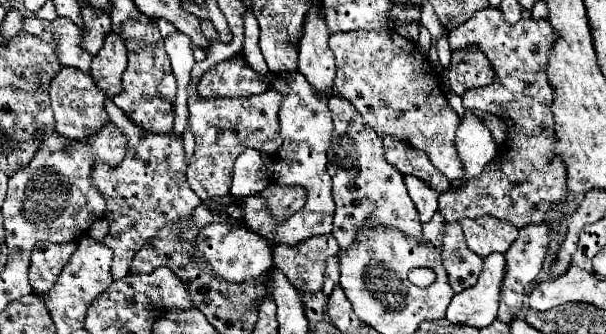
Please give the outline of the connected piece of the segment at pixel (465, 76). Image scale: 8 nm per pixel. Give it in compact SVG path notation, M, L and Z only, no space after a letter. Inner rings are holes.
M467 47L453 51L449 67L449 85L457 95L463 95L467 89L473 87L491 85L495 79L495 69L481 49Z

